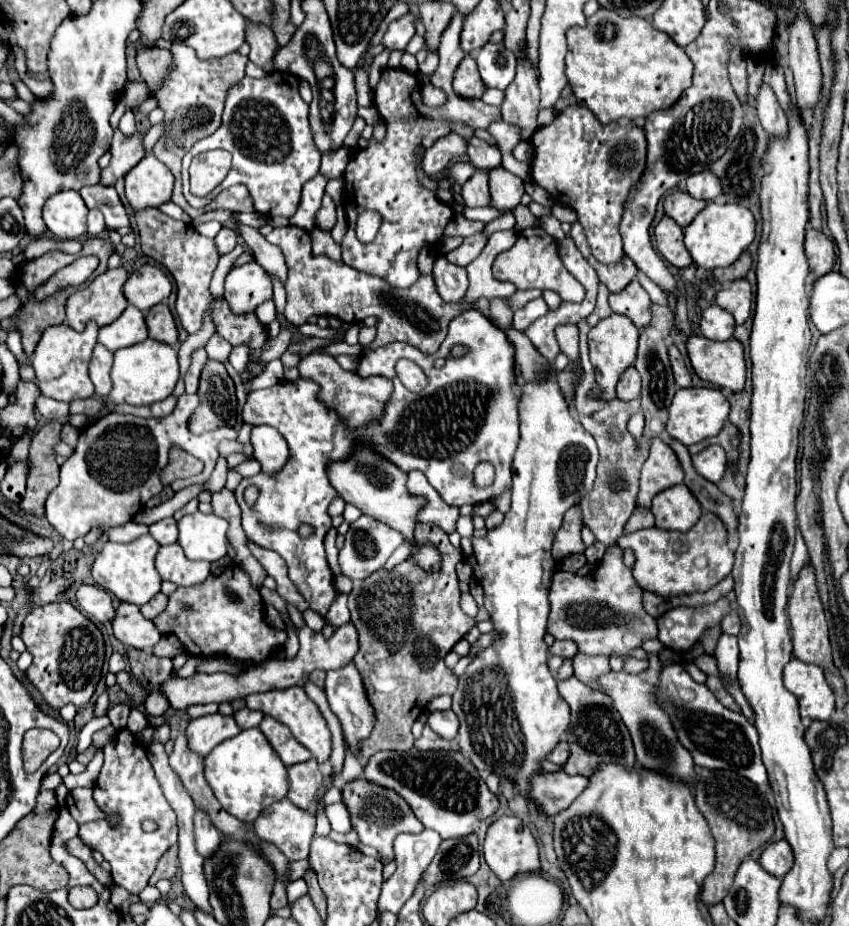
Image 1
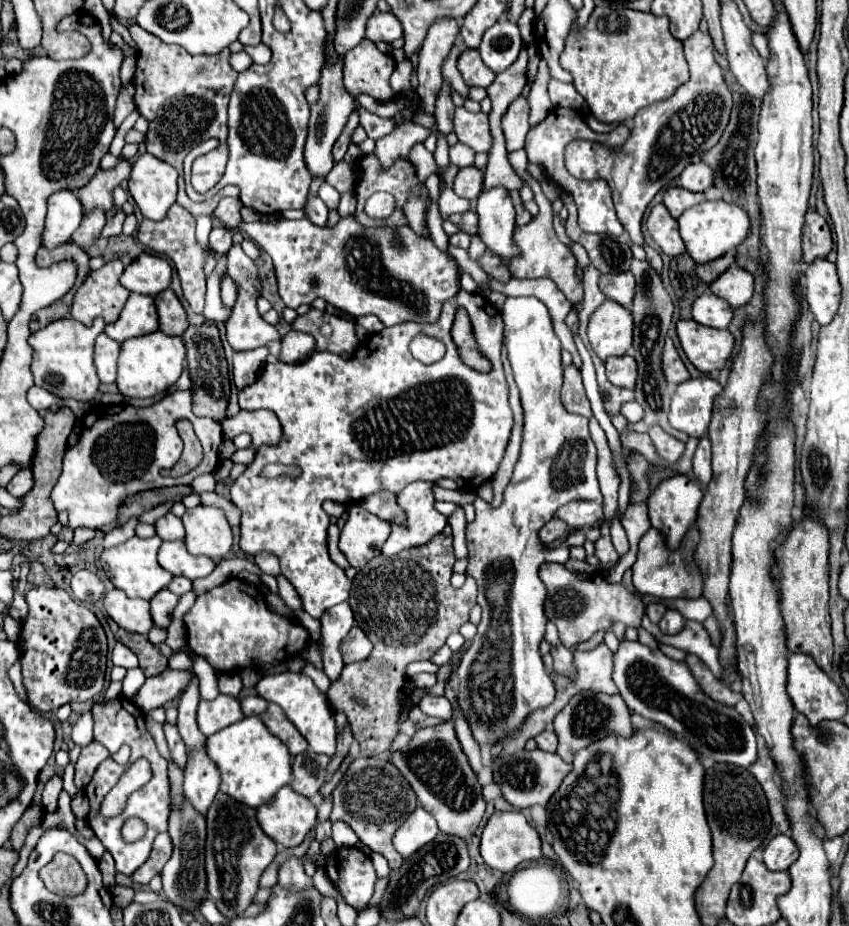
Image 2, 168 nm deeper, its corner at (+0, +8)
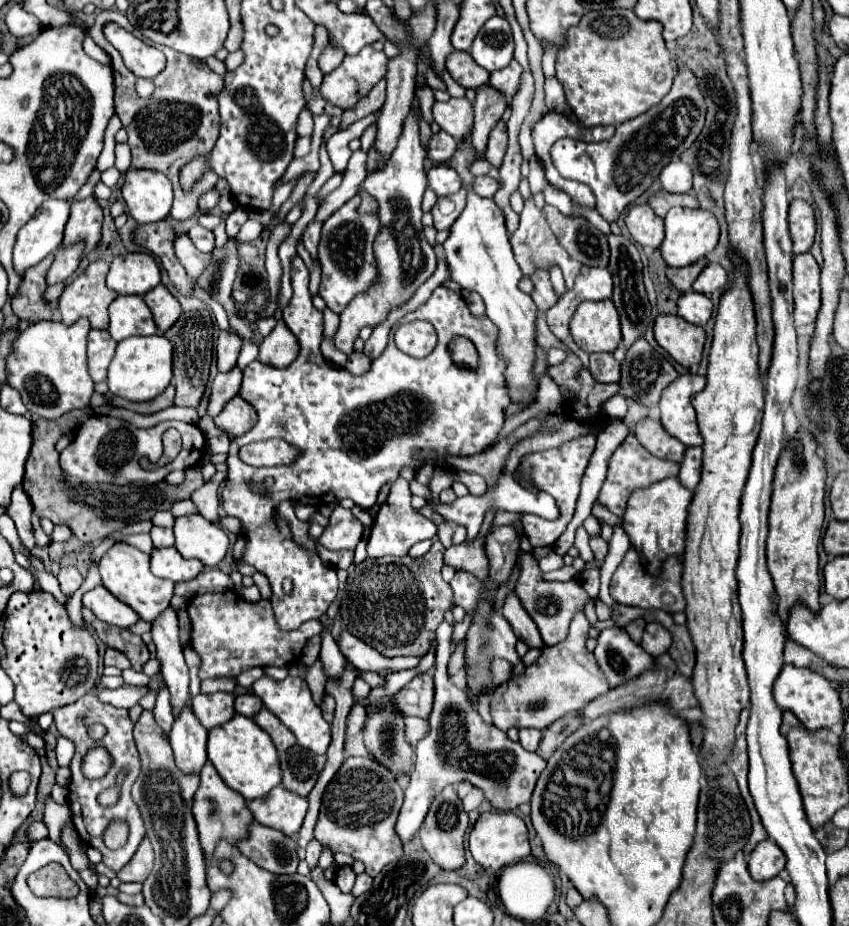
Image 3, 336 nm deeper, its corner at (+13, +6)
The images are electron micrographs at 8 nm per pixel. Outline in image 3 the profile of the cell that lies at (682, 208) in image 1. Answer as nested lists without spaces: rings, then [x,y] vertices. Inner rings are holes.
[[[658,191],[650,197],[650,207],[654,209],[654,213],[658,217],[664,217],[668,213],[668,209],[672,209],[674,205],[682,205],[682,207],[692,207],[696,209],[698,207],[698,201],[692,197],[692,195],[672,195],[672,193],[666,193],[666,191]]]

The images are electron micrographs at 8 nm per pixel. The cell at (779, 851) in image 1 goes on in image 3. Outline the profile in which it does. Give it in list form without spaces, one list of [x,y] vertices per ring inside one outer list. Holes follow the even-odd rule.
[[[770,839],[756,845],[748,859],[748,871],[756,881],[766,881],[776,877],[786,865],[784,851]]]

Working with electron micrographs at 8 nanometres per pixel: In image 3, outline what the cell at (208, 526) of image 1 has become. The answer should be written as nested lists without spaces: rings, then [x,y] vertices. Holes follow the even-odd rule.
[[[200,513],[178,517],[174,535],[178,553],[184,559],[200,559],[206,567],[216,567],[228,549],[228,535]]]

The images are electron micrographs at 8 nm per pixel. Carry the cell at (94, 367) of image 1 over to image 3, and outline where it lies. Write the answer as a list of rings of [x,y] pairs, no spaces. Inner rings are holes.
[[[92,329],[88,335],[88,371],[94,383],[106,381],[108,365],[114,357],[116,341],[108,335],[108,331]]]

